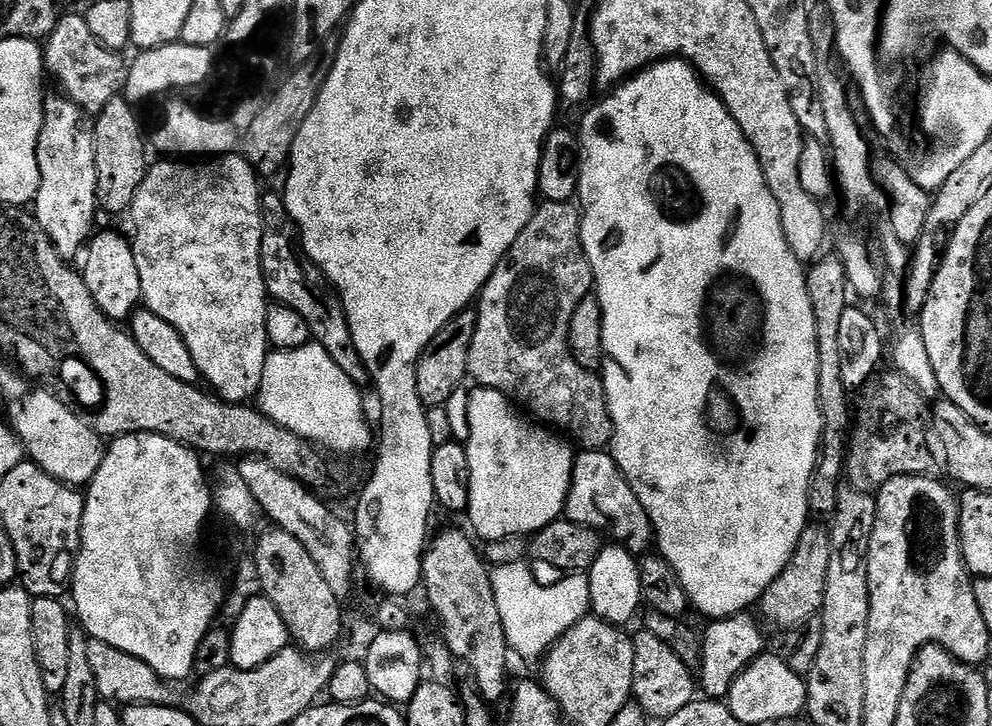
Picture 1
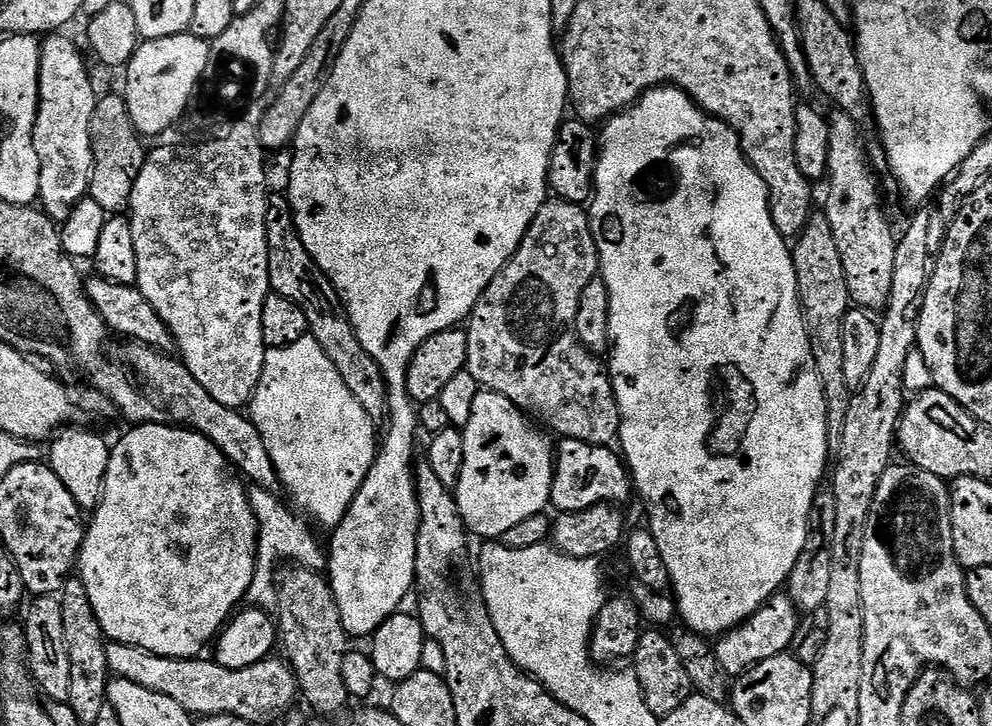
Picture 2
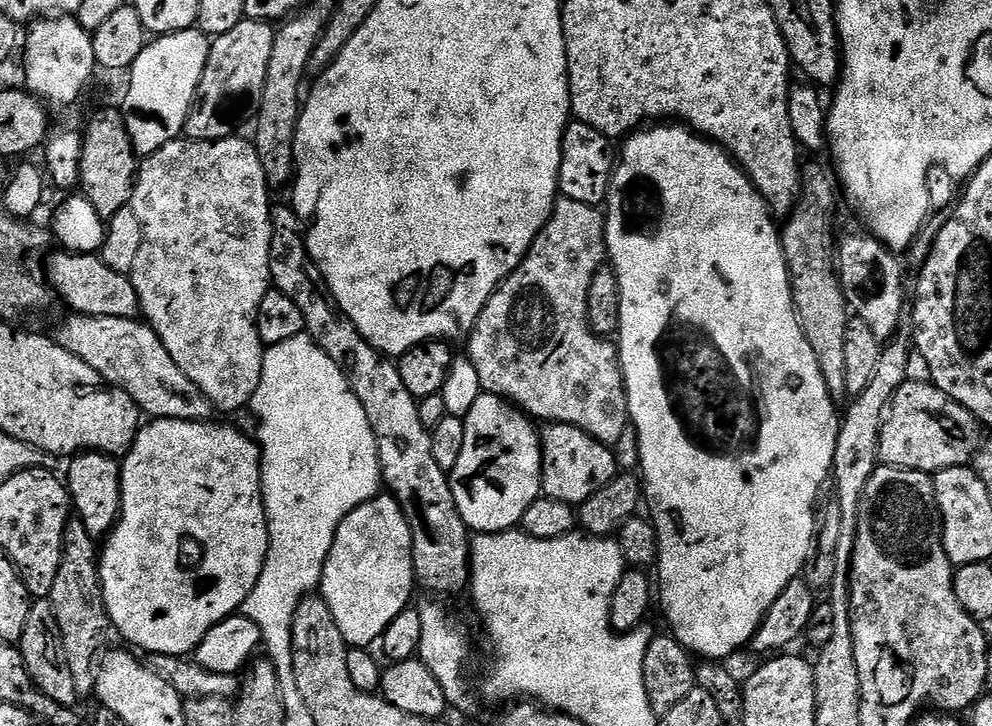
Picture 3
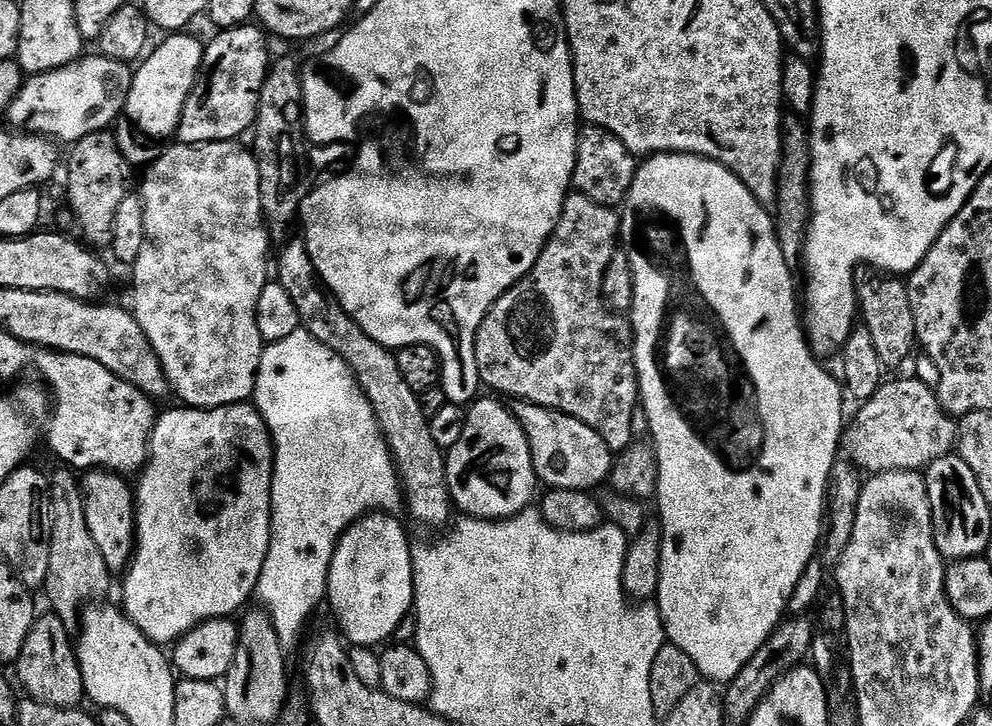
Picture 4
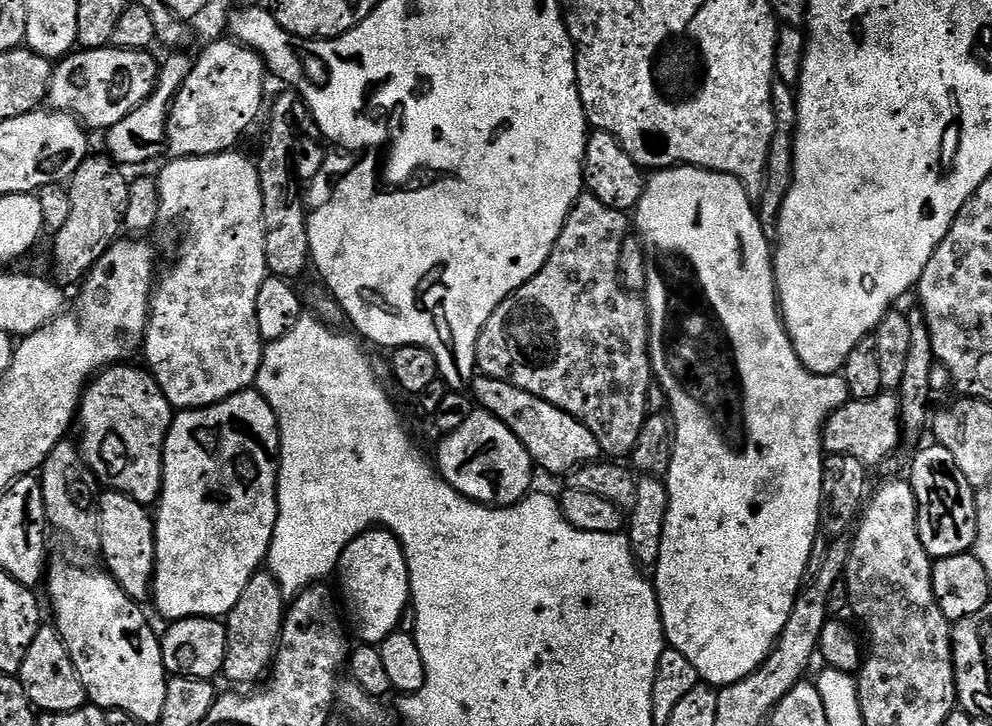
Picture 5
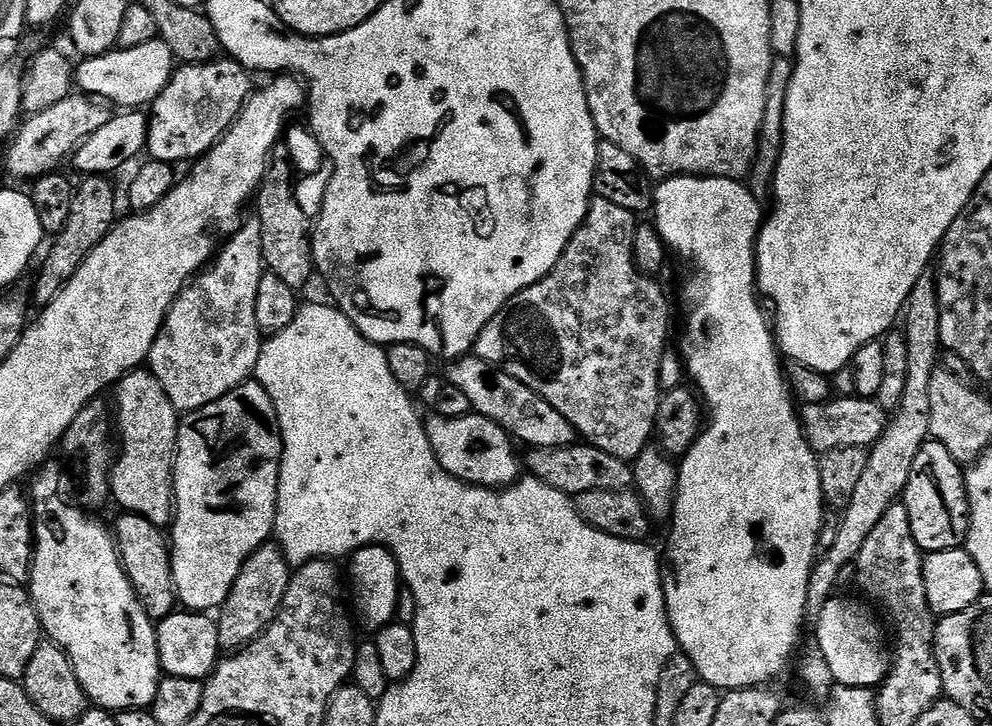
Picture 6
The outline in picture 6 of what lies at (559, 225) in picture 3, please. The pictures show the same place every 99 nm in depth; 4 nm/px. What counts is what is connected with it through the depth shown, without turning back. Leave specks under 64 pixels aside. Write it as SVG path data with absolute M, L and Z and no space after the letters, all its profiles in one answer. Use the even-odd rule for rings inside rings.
M596 196L588 206L588 213L582 226L578 226L578 230L570 238L570 242L566 246L562 258L558 258L554 270L550 270L550 274L546 274L541 280L534 282L534 286L530 286L519 292L514 298L510 298L510 302L506 302L506 306L502 306L502 310L498 310L498 314L494 314L494 318L490 318L490 322L486 322L486 326L480 331L480 337L476 339L474 349L475 355L490 362L495 368L503 368L506 374L518 378L518 382L530 386L530 390L534 390L539 396L546 398L546 402L550 402L550 406L554 406L554 410L558 410L558 414L562 414L562 418L566 418L566 422L570 422L570 426L583 443L592 444L598 450L606 450L606 454L614 454L614 458L622 458L629 462L636 460L638 454L642 454L642 450L649 447L650 441L653 439L662 395L659 386L659 364L669 347L667 346L668 300L664 297L663 290L652 281L655 279L636 267L632 247L634 246L637 223L637 217L630 210L622 210L622 206L614 206L614 202L606 202L606 198Z

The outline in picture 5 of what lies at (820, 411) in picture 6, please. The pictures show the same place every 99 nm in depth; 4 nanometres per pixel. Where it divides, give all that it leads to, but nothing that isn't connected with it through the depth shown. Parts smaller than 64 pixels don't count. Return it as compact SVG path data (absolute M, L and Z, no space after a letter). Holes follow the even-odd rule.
M881 394L865 400L849 399L848 403L830 413L824 424L825 453L846 454L858 458L858 462L866 466L882 463L899 446L900 440L900 398L896 394Z

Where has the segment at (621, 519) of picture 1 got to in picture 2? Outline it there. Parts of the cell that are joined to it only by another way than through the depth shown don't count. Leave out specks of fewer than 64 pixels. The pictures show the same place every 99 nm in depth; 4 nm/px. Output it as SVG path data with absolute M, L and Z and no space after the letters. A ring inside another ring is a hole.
M561 439L558 444L558 451L554 456L554 469L552 472L552 499L551 507L557 513L577 512L586 510L595 504L611 504L613 506L623 505L623 500L633 495L634 488L630 483L630 473L621 457L611 447L593 446L586 442L577 440Z

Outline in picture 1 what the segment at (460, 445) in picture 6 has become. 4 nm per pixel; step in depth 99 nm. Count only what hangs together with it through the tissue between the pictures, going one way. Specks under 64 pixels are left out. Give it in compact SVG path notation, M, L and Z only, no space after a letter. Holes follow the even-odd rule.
M473 387L468 409L470 498L466 519L472 523L471 531L484 542L507 536L527 537L561 519L572 485L573 445L563 435L521 414L509 397L493 388Z

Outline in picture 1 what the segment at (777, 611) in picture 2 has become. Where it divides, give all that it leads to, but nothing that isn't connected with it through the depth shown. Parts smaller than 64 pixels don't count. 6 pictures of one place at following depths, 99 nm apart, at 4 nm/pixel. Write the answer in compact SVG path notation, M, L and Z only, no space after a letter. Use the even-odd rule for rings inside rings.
M741 614L739 616L728 616L725 620L712 620L709 628L702 632L701 660L698 669L698 688L709 700L723 701L727 697L730 686L738 674L742 674L759 657L765 655L764 632L760 629L761 621L755 620L752 614Z

